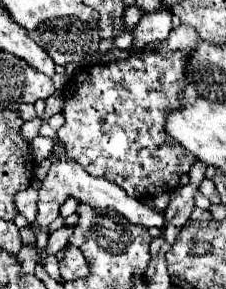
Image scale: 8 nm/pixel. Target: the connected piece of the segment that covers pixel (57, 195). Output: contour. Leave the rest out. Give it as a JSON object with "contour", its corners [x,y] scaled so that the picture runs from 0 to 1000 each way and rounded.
{"contour":[[[288,516],[261,522],[252,550],[235,550],[235,536],[243,529],[226,529],[226,585],[217,585],[217,599],[208,599],[208,612],[190,626],[190,647],[173,654],[173,702],[164,702],[173,737],[164,737],[155,765],[190,799],[208,799],[208,779],[235,758],[252,758],[261,716],[270,716],[270,702],[288,702],[296,682],[323,682],[350,702],[385,702],[385,709],[403,709],[420,723],[500,723],[500,730],[535,737],[544,751],[562,751],[580,772],[624,772],[642,785],[721,785],[721,744],[712,737],[659,723],[624,696],[571,682],[544,654],[518,654],[518,640],[500,640],[500,633],[482,633],[465,619],[438,619],[438,612],[394,612],[394,599],[341,557],[296,543]]]}

